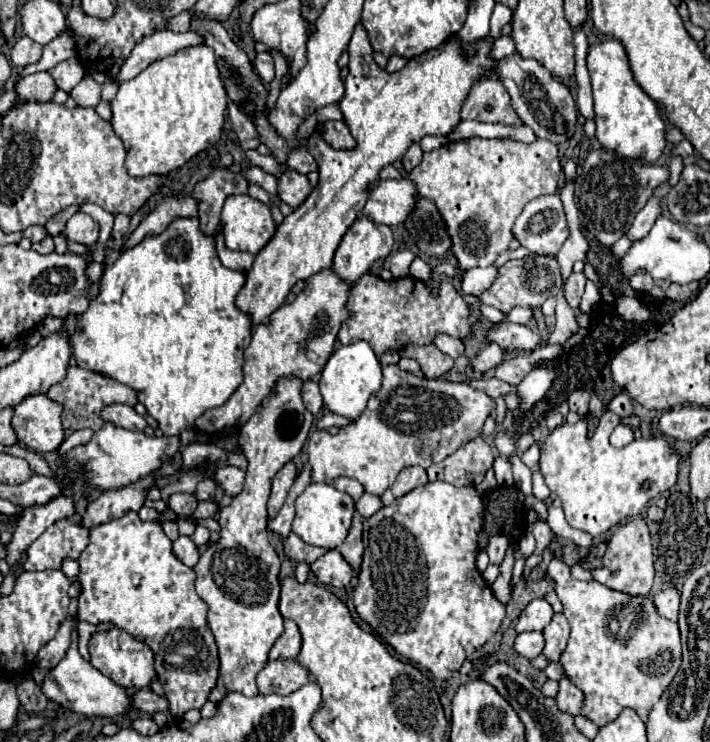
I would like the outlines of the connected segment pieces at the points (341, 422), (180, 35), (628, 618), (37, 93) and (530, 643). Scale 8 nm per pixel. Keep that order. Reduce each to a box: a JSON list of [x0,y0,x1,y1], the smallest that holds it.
[[316,412,352,430],[119,30,203,82],[547,556,681,726],[15,72,57,102],[515,632,545,660]]

